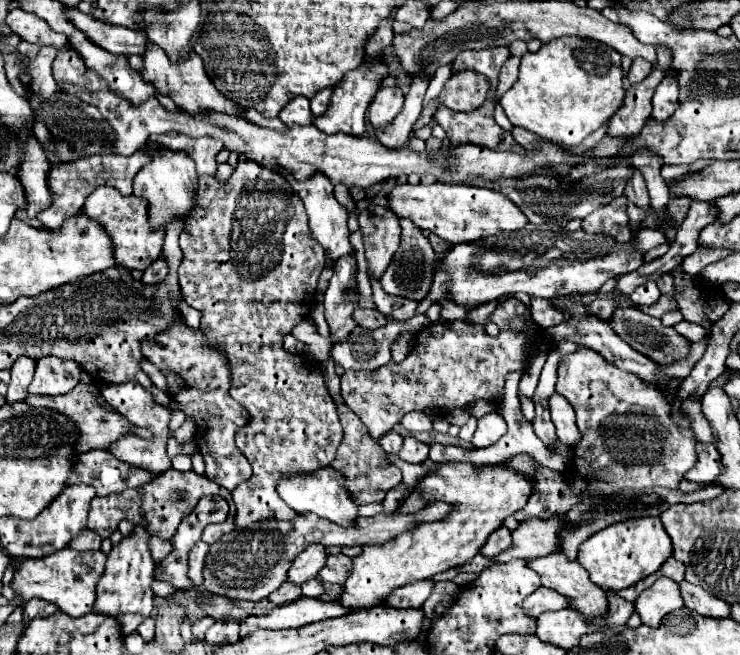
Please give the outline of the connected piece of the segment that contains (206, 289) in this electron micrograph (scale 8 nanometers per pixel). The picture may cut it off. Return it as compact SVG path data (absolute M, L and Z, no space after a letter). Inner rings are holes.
M237 160L237 166L233 168L231 176L225 182L219 182L215 176L207 176L207 174L199 176L199 190L197 190L197 198L195 198L195 208L189 212L189 216L185 220L185 228L179 236L179 244L181 244L181 250L183 250L183 262L179 266L179 284L181 284L183 298L189 306L193 306L201 312L201 326L199 328L201 328L205 340L213 348L219 348L219 352L225 352L227 366L231 368L231 396L233 396L233 400L237 400L249 412L249 422L237 432L237 448L249 460L253 474L251 474L251 480L245 480L233 492L233 502L235 502L235 508L237 508L235 528L249 528L251 524L255 524L259 520L269 520L269 518L291 520L291 516L295 516L297 512L293 512L293 508L287 508L287 504L283 504L283 500L279 500L279 494L277 494L279 478L293 476L293 474L311 474L311 472L317 472L317 470L329 466L331 460L335 458L337 446L343 440L343 428L341 428L341 422L339 422L339 416L337 416L337 410L335 410L335 402L331 400L331 396L327 392L323 370L311 370L309 360L305 356L287 354L283 350L283 336L289 334L293 326L309 316L311 304L315 302L317 278L319 278L321 270L325 268L325 252L323 252L323 248L319 248L319 244L315 244L315 240L311 240L311 228L307 224L307 214L305 214L303 202L295 196L293 188L287 184L287 180L279 172L271 172L269 168L259 168L259 164L255 164L253 160Z

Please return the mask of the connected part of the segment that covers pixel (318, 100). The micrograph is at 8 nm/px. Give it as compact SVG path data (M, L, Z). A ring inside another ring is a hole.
M325 88L323 92L317 92L315 98L311 98L311 112L313 112L313 116L321 116L327 110L327 104L331 100L331 92L333 92L333 88Z

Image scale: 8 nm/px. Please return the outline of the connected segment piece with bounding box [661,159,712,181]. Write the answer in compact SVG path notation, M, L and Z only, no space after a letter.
M701 159L699 160L699 169L692 166L684 166L684 165L669 165L664 166L661 169L661 176L665 181L673 180L674 178L678 178L686 173L688 173L690 170L696 171L696 170L702 170L705 166L704 163L706 161L706 166L709 165L710 162L712 162L712 159Z

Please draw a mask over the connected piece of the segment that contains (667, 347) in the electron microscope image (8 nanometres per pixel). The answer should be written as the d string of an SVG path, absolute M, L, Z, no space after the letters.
M617 308L609 322L625 342L661 366L687 358L689 342L673 328L665 328L659 318L633 308Z

